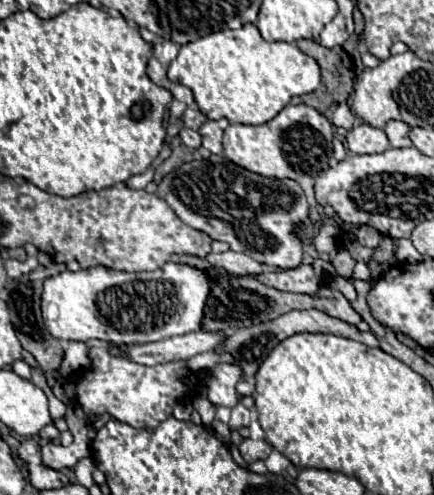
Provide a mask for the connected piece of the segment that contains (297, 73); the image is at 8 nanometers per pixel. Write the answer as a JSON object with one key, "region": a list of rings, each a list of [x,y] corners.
{"region":[[[251,23],[245,27],[231,31],[223,29],[219,33],[211,33],[197,41],[191,41],[179,49],[175,61],[171,61],[167,77],[177,81],[193,91],[195,103],[199,105],[201,113],[209,119],[227,119],[229,123],[243,123],[243,125],[263,125],[271,121],[295,95],[311,93],[321,83],[319,65],[313,57],[301,53],[297,45],[291,43],[267,43],[259,29]]]}

